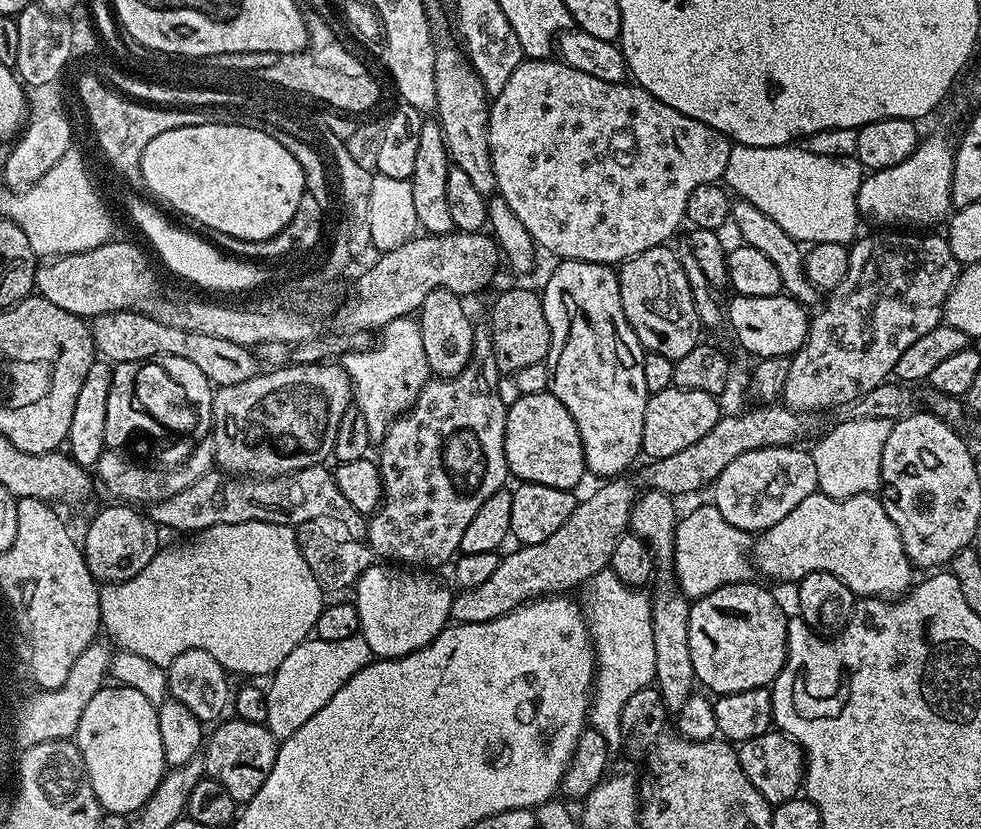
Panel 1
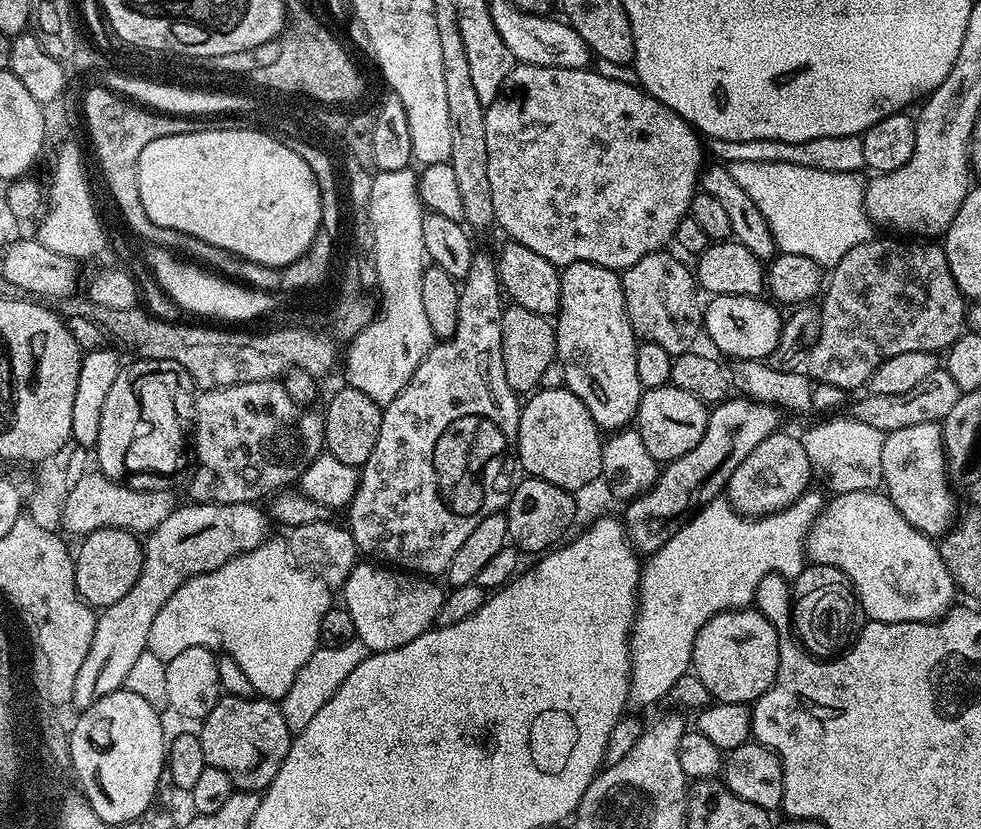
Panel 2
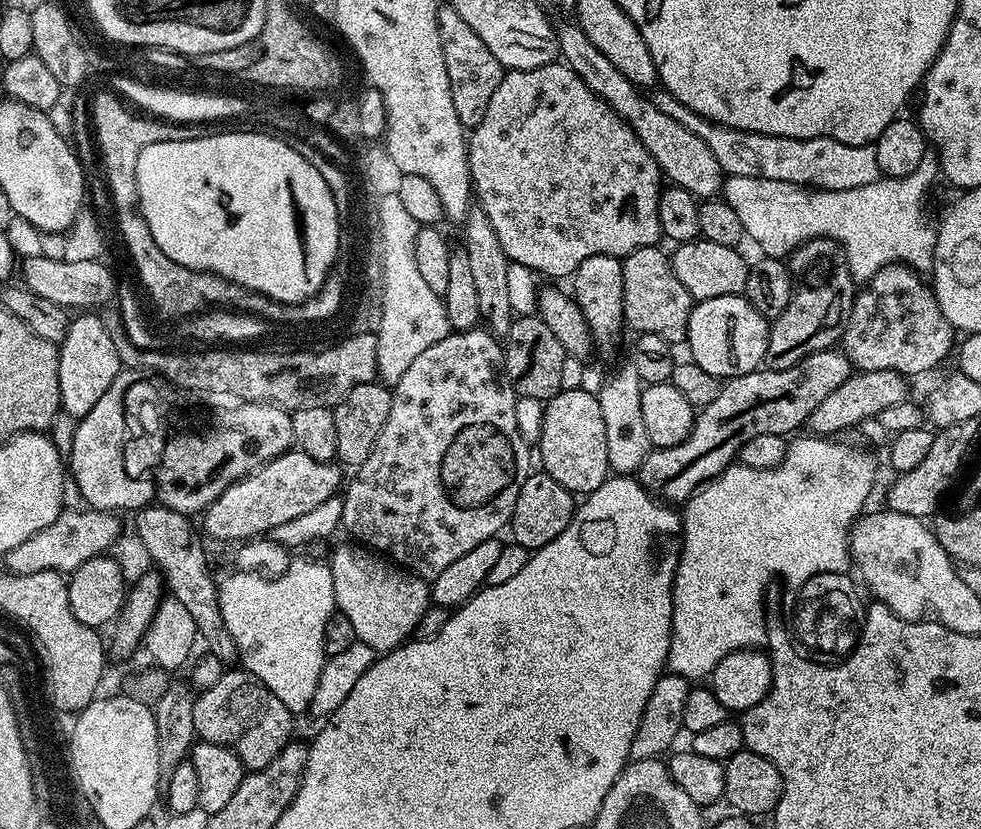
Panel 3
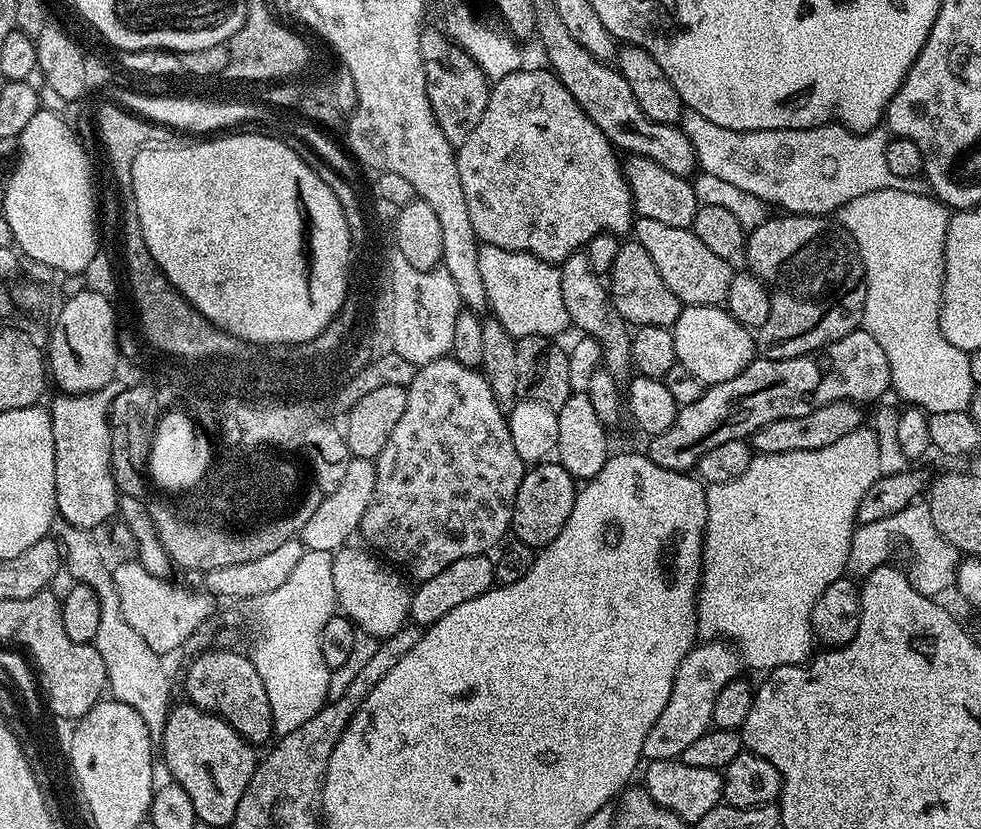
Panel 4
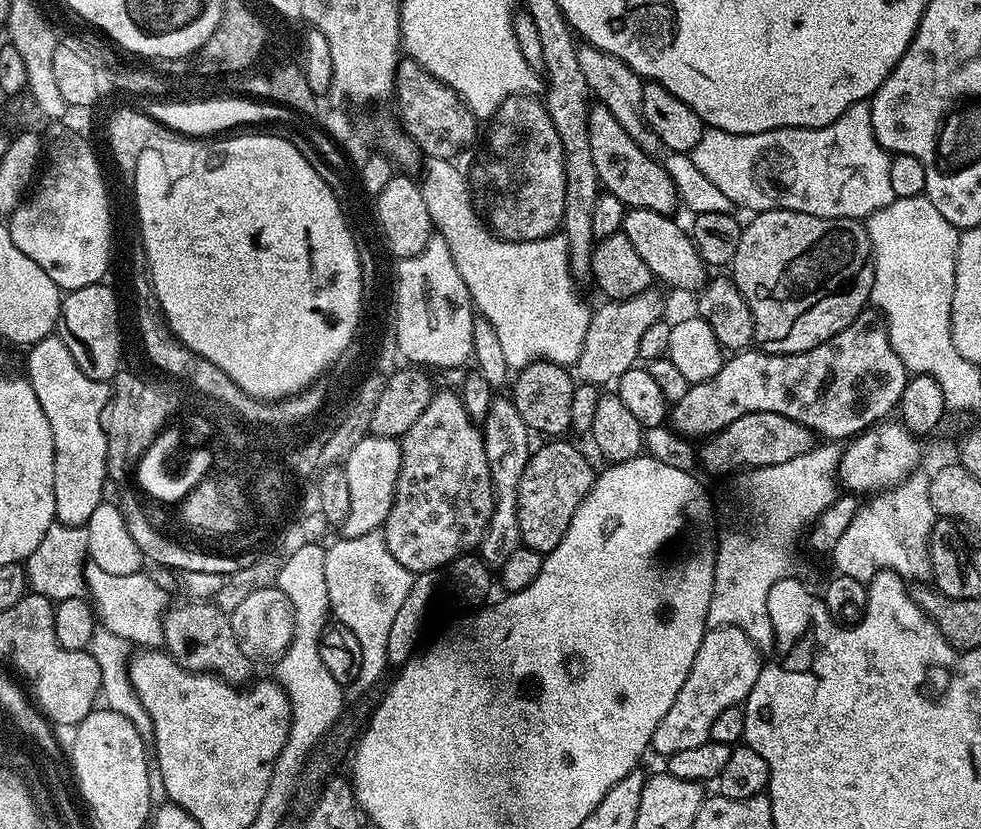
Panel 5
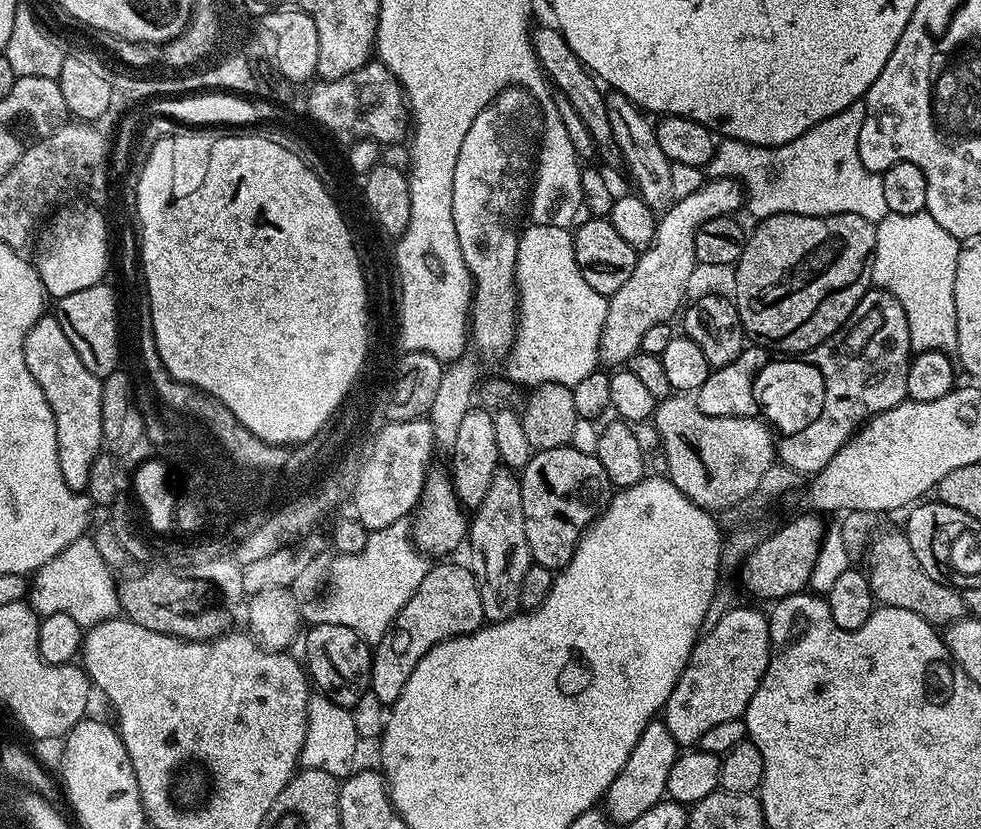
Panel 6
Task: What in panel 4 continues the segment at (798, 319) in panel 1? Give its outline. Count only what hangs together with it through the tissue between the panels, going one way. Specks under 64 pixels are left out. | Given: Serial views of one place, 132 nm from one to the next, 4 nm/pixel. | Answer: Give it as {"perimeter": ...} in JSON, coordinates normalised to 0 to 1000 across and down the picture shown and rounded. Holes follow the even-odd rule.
{"perimeter":[[[702,367],[694,370],[684,398],[689,437],[699,441],[699,446],[703,446],[703,451],[707,451],[707,456],[720,466],[748,456],[769,433],[768,402],[753,391],[737,369]]]}

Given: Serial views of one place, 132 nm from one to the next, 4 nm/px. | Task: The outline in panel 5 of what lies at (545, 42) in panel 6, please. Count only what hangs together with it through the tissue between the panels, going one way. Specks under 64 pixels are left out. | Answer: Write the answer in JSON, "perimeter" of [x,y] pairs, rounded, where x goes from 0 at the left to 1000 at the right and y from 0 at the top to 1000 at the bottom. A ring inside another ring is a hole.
{"perimeter":[[[608,123],[599,133],[599,156],[601,157],[601,186],[606,191],[606,205],[612,216],[616,232],[626,234],[637,252],[667,253],[676,261],[685,261],[691,251],[689,226],[678,205],[676,197],[670,189],[659,186],[634,152],[618,133],[618,128]]]}

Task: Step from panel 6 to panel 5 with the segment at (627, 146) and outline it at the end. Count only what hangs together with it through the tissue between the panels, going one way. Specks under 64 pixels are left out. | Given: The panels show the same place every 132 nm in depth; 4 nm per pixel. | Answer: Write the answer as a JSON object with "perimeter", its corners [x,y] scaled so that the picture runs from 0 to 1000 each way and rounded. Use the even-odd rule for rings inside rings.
{"perimeter":[[[592,52],[590,54],[589,81],[592,82],[593,90],[597,94],[600,112],[611,124],[616,125],[618,133],[622,133],[622,138],[626,138],[630,152],[634,152],[634,157],[638,157],[638,162],[642,162],[642,166],[646,166],[646,171],[650,171],[650,176],[654,176],[654,181],[659,186],[672,189],[675,183],[674,171],[662,157],[661,148],[656,146],[656,139],[654,138],[654,109],[657,104],[654,93],[642,84],[638,80],[638,75],[626,70],[624,65],[618,65],[614,60],[610,60],[604,53]]]}

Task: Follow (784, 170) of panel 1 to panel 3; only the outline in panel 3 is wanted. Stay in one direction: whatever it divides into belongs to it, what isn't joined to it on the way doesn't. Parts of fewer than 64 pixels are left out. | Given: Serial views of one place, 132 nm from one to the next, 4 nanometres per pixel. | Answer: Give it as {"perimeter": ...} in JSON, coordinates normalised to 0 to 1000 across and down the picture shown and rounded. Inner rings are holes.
{"perimeter":[[[947,186],[927,212],[901,212],[883,224],[871,224],[871,229],[842,229],[841,227],[822,227],[818,222],[793,220],[789,215],[765,215],[764,212],[742,212],[738,218],[736,240],[752,257],[756,267],[759,286],[768,290],[779,309],[802,310],[814,294],[821,294],[835,285],[843,290],[852,290],[858,296],[864,310],[864,324],[869,337],[884,340],[892,333],[896,323],[904,318],[925,318],[942,331],[950,322],[950,308],[954,296],[953,269],[946,267],[946,256],[942,252],[946,226],[950,216],[956,212],[956,193]]]}

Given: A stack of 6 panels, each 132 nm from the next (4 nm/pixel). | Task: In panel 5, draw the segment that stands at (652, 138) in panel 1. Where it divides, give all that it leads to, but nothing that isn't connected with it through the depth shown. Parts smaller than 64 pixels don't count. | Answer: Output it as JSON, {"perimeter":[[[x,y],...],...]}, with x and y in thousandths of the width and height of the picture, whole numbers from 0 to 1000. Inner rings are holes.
{"perimeter":[[[542,113],[521,116],[512,123],[512,128],[508,128],[508,133],[499,142],[498,150],[502,151],[497,154],[497,183],[503,193],[495,194],[493,203],[483,204],[481,212],[479,207],[480,221],[484,226],[486,222],[493,230],[493,251],[497,255],[496,274],[512,290],[540,292],[557,287],[564,283],[575,268],[577,205],[573,176],[558,129],[551,122],[549,125],[546,119]]]}

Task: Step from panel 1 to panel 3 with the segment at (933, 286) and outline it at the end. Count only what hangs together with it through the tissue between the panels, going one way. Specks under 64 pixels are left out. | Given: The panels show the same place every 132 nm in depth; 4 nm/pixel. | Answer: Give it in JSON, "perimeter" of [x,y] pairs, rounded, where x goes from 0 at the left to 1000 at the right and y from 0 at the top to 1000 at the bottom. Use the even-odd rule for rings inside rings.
{"perimeter":[[[904,318],[874,351],[869,373],[864,375],[864,385],[860,387],[858,423],[870,445],[878,449],[911,446],[923,456],[931,456],[956,443],[966,423],[967,427],[971,423],[970,405],[972,398],[968,388],[964,388],[954,363],[954,353],[944,341],[943,334],[925,318]]]}

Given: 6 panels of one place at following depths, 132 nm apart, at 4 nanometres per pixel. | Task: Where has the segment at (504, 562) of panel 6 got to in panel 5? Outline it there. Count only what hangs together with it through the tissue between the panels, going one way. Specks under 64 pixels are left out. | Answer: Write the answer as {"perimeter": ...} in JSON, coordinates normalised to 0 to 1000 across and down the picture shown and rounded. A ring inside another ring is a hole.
{"perimeter":[[[521,480],[502,481],[499,495],[495,495],[495,504],[491,508],[491,520],[495,538],[495,557],[499,562],[499,577],[506,604],[495,644],[489,651],[487,669],[494,680],[508,688],[516,678],[516,673],[520,673],[520,668],[524,668],[524,663],[532,656],[528,639],[528,586],[532,581],[532,572],[544,540],[543,537],[538,537],[540,517],[536,509],[532,509],[532,499],[528,499]]]}

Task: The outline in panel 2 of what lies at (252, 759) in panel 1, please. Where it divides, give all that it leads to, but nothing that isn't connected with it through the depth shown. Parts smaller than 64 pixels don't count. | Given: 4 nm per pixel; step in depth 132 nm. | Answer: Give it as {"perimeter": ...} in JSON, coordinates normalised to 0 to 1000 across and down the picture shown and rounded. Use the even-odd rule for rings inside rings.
{"perimeter":[[[228,837],[203,875],[202,887],[211,925],[226,929],[238,952],[265,958],[279,943],[279,934],[287,929],[300,885],[287,866],[284,848]]]}

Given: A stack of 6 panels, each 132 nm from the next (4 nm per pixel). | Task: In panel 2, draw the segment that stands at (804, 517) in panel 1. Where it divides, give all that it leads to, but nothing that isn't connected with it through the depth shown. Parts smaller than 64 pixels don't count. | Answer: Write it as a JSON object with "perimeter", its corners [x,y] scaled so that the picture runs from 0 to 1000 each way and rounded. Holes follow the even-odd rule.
{"perimeter":[[[900,592],[858,593],[849,597],[847,601],[849,603],[845,608],[843,604],[839,609],[836,621],[828,631],[828,637],[824,642],[822,671],[827,679],[850,683],[854,688],[858,688],[860,696],[869,701],[869,709],[873,714],[877,733],[881,737],[882,744],[885,748],[894,748],[895,750],[940,750],[944,753],[947,748],[956,748],[967,738],[972,729],[970,723],[977,719],[977,710],[973,702],[968,697],[968,688],[964,688],[964,678],[960,678],[960,668],[958,667],[955,653],[951,648],[940,644],[935,637],[928,634],[928,630],[924,630],[924,625],[919,625],[919,620],[909,608],[909,602]]]}

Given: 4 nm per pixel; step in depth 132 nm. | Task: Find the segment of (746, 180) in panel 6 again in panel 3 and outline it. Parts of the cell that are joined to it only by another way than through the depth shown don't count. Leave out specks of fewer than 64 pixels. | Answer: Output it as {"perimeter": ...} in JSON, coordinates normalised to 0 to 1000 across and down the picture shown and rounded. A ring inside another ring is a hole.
{"perimeter":[[[669,109],[663,119],[675,138],[683,138],[687,147],[695,147],[699,157],[707,157],[724,181],[728,181],[728,191],[738,201],[742,212],[764,212],[765,215],[789,215],[793,220],[818,222],[822,227],[841,227],[842,229],[871,229],[871,224],[883,224],[887,220],[898,216],[892,177],[880,174],[866,176],[854,171],[850,166],[797,166],[772,159],[757,159],[751,154],[741,154],[729,150],[726,145],[716,142],[703,133],[703,128],[695,128],[691,118],[682,111]]]}

